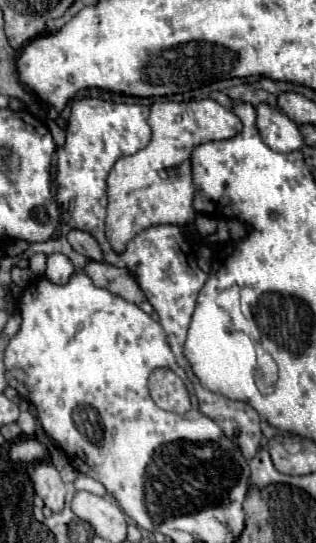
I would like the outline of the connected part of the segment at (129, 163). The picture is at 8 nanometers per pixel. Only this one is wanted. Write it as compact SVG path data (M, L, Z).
M213 99L178 102L158 100L150 106L149 127L153 131L145 149L121 157L107 177L107 239L115 253L123 253L127 243L151 225L187 225L195 219L193 199L197 185L191 173L191 151L209 141L231 139L241 133L239 117Z

